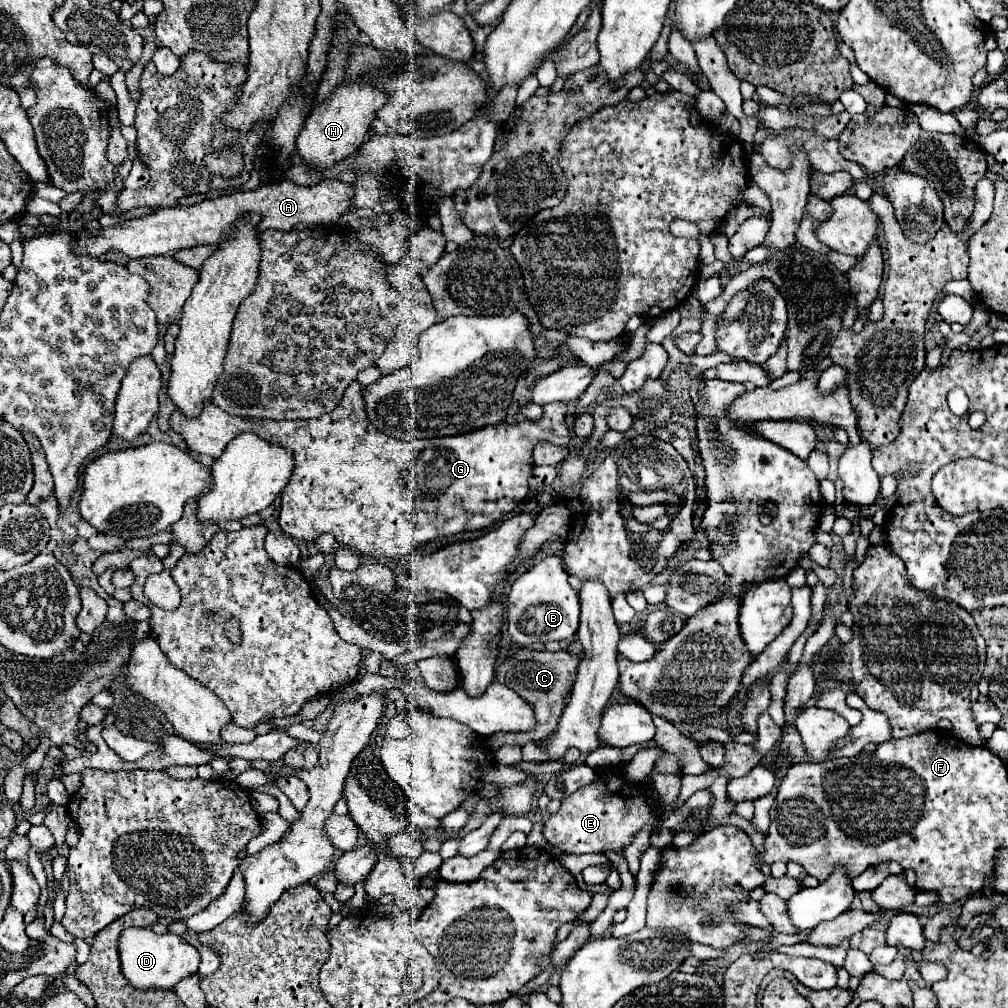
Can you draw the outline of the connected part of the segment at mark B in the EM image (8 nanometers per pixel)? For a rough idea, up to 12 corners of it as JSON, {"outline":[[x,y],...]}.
{"outline":[[547,555],[507,593],[507,631],[533,647],[571,639],[579,597]]}

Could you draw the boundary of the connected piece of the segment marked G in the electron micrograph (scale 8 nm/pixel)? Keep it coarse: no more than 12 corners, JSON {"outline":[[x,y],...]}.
{"outline":[[205,403],[169,419],[213,459],[241,433],[291,449],[285,535],[407,559],[529,493],[539,421],[399,441],[347,405],[303,421]]}

